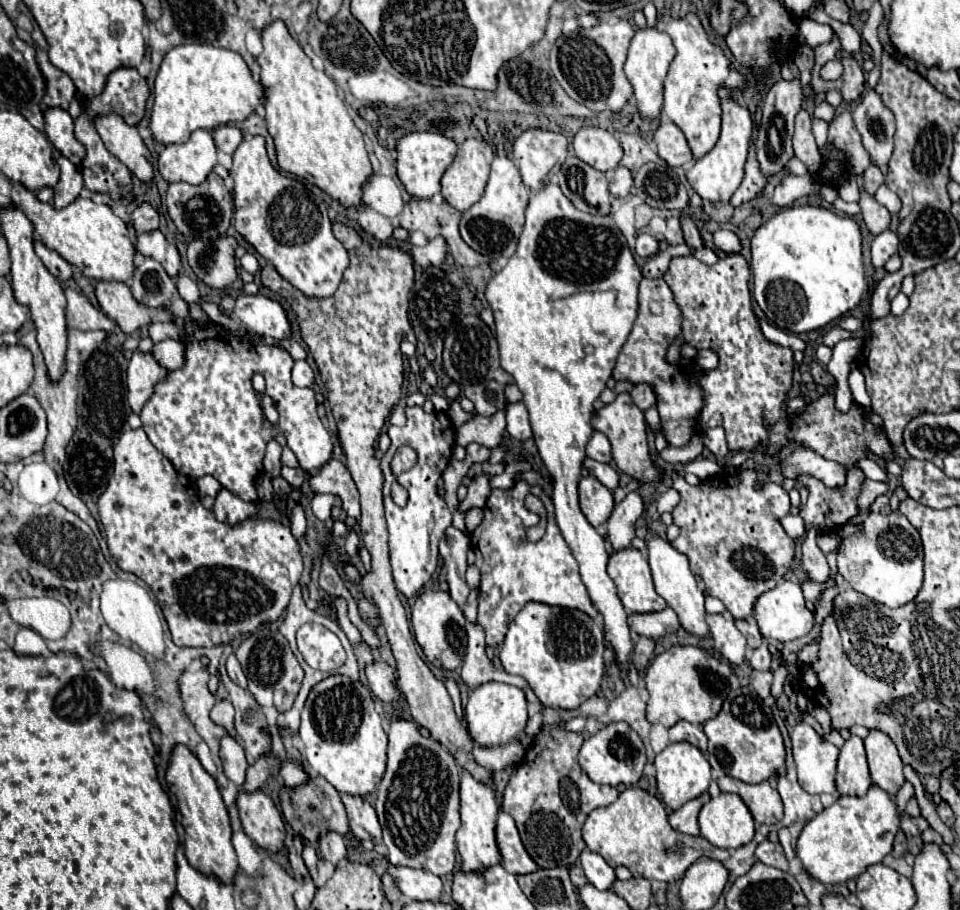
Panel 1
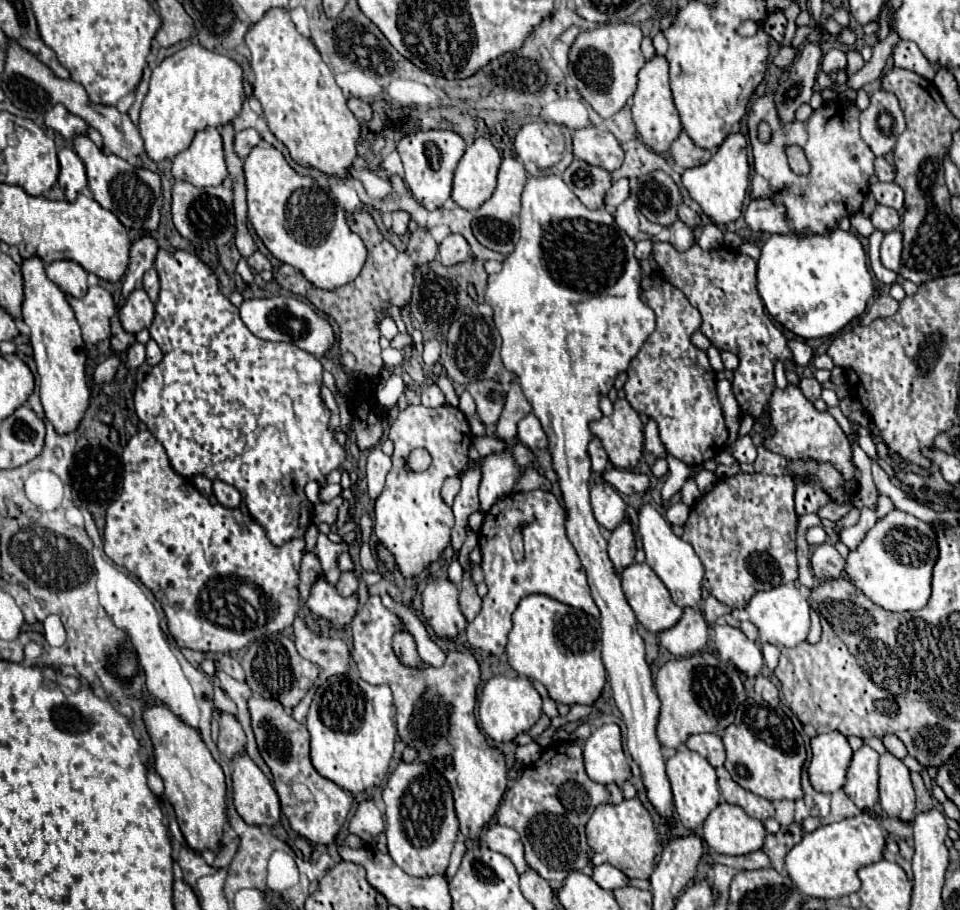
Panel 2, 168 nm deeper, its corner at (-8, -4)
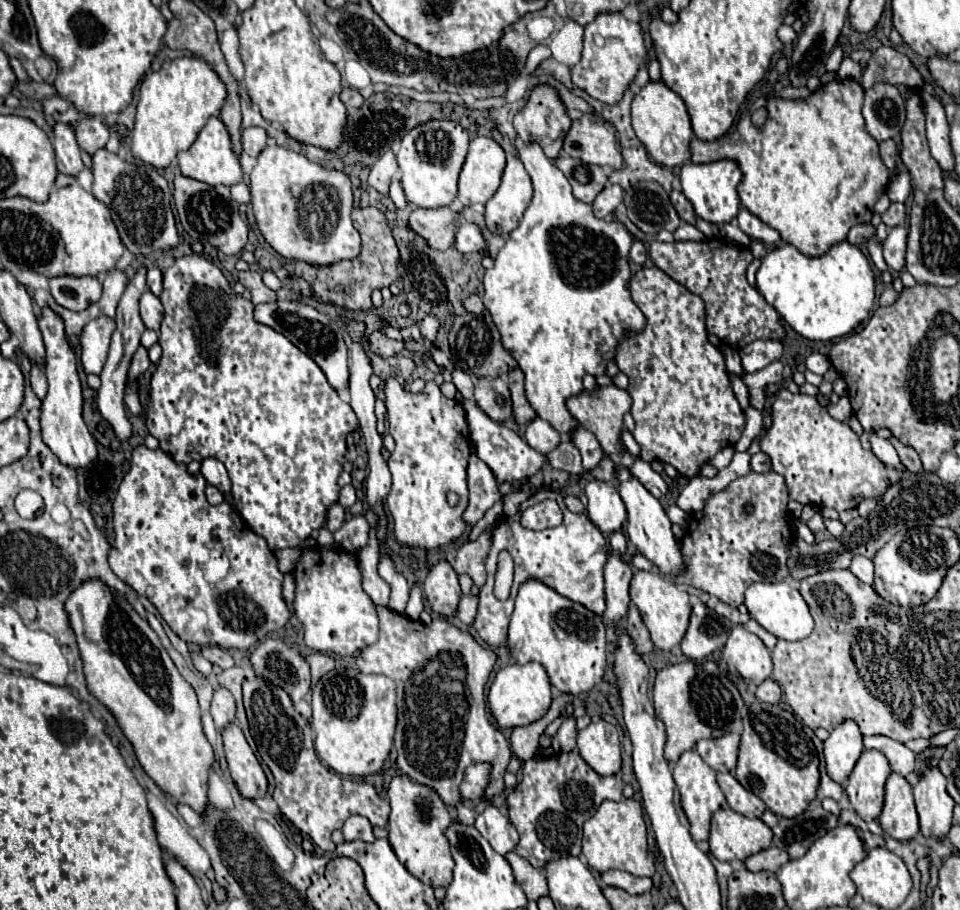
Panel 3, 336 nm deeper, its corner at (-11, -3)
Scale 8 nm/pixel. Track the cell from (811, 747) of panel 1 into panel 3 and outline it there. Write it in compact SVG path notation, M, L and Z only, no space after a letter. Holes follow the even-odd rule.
M844 721L824 741L824 761L830 779L842 785L854 769L854 763L858 761L860 753L862 735L858 731L858 725L854 721Z

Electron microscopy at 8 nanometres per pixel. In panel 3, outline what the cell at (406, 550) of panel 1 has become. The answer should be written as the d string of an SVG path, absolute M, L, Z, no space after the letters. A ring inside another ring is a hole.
M386 379L384 395L388 407L390 435L396 441L396 449L392 451L388 461L392 473L392 489L386 497L386 509L394 519L394 537L400 545L416 549L436 549L448 545L456 541L466 529L466 523L462 523L462 511L468 505L469 495L466 470L470 457L470 441L468 441L468 423L458 413L460 403L456 399L444 397L434 381L426 383L424 393L414 395L406 393L396 379ZM450 492L456 493L460 498L456 507L452 507L446 501L446 495Z

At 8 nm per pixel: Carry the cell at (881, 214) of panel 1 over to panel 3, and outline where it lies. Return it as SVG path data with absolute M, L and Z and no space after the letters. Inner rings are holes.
M892 203L888 207L888 211L882 215L882 223L892 229L892 227L898 227L898 225L904 225L906 221L906 211L904 211L904 203Z

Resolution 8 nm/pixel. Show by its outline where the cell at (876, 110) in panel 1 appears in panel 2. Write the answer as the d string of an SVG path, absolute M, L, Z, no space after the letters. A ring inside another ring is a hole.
M877 90L871 94L871 104L861 112L861 138L875 156L885 156L893 150L899 134L905 128L905 118L895 94Z

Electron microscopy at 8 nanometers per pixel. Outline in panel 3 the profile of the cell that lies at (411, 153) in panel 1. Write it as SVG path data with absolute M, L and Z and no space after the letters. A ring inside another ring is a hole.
M428 121L402 137L398 151L398 165L402 173L402 187L408 201L418 207L436 209L450 205L456 197L458 173L468 153L468 131L454 121Z

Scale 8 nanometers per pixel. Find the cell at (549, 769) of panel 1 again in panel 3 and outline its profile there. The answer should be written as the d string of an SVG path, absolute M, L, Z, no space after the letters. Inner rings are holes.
M578 749L526 761L518 785L508 795L508 817L520 833L516 853L538 869L544 869L548 861L578 857L582 853L582 825L606 799L622 799L622 779L616 775L600 777L580 757Z

